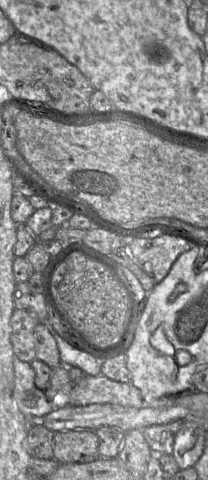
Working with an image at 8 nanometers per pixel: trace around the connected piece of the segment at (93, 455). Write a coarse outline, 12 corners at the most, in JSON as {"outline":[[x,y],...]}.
{"outline":[[90,429],[54,432],[60,464],[89,463],[100,457]]}

